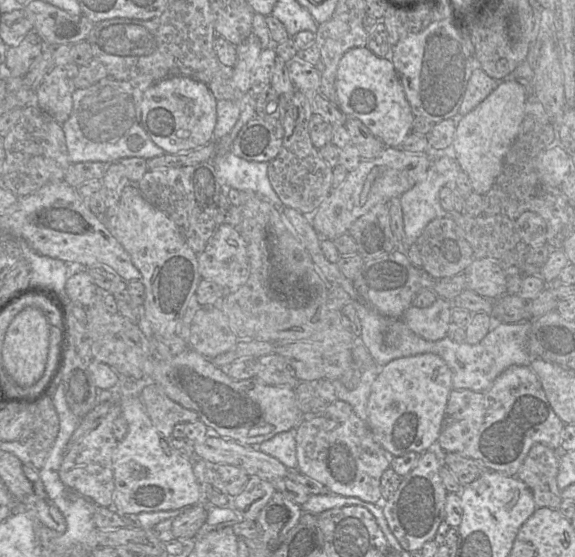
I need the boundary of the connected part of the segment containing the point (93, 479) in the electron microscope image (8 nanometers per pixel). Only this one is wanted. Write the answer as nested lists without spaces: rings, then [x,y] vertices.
[[[114,403],[100,424],[73,447],[67,447],[59,468],[59,477],[70,490],[101,507],[112,507],[114,480],[112,458],[117,440],[113,435],[113,421],[122,416],[119,403]]]

